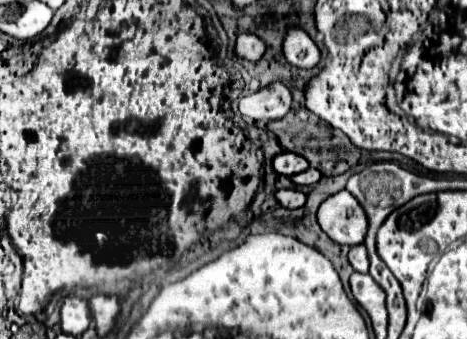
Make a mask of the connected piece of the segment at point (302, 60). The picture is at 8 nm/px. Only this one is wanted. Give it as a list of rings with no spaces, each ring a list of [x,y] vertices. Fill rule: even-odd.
[[[293,28],[287,32],[285,42],[283,42],[283,52],[289,64],[311,70],[321,62],[321,52],[315,46],[315,42],[299,28]]]

